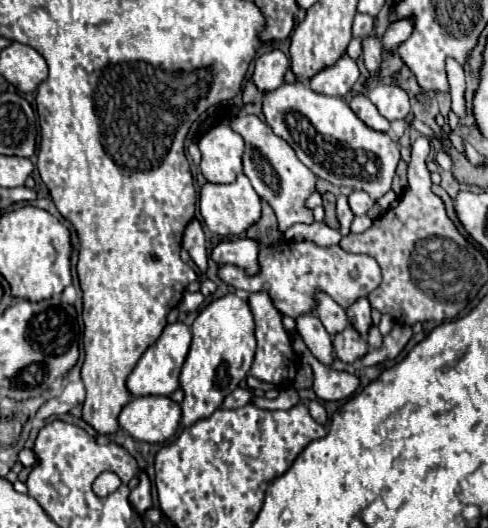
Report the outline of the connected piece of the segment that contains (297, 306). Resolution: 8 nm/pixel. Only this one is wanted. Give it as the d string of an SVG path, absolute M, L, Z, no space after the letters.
M283 240L277 246L261 250L261 276L247 278L241 272L241 268L233 266L219 266L217 276L235 290L243 290L247 294L261 290L267 292L273 306L281 314L291 318L307 314L309 310L315 308L313 300L315 290L325 290L339 306L349 308L355 300L367 296L381 284L381 268L369 256L341 252L339 246L321 248L313 242L289 242L289 240Z

